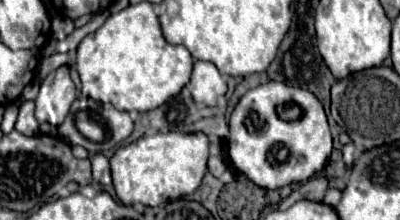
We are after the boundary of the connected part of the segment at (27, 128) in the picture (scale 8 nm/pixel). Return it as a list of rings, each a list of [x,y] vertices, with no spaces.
[[[24,101],[20,105],[16,131],[20,131],[22,135],[36,135],[38,133],[38,121],[34,119],[34,101]]]

